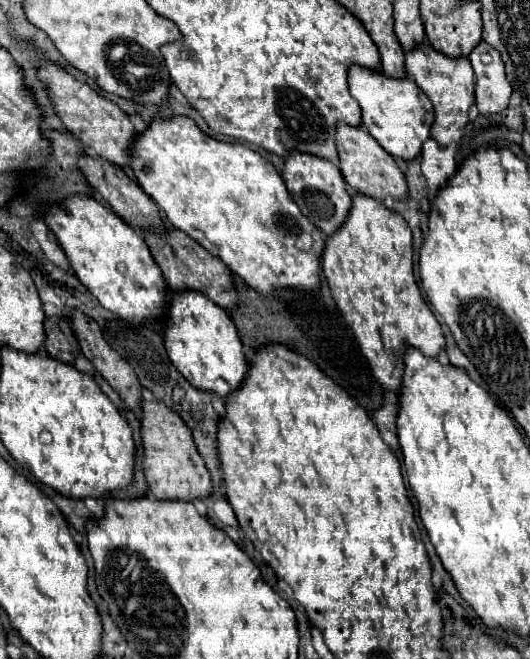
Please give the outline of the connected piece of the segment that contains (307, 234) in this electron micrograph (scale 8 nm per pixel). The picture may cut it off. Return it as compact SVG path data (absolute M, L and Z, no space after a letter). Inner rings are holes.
M155 117L135 135L129 157L129 169L133 171L135 181L165 213L165 219L207 247L207 251L219 255L219 259L223 259L223 263L247 285L259 293L273 293L283 287L319 293L317 257L323 253L323 235L307 217L303 217L299 207L291 201L277 169L257 151L239 143L211 139L191 117Z

